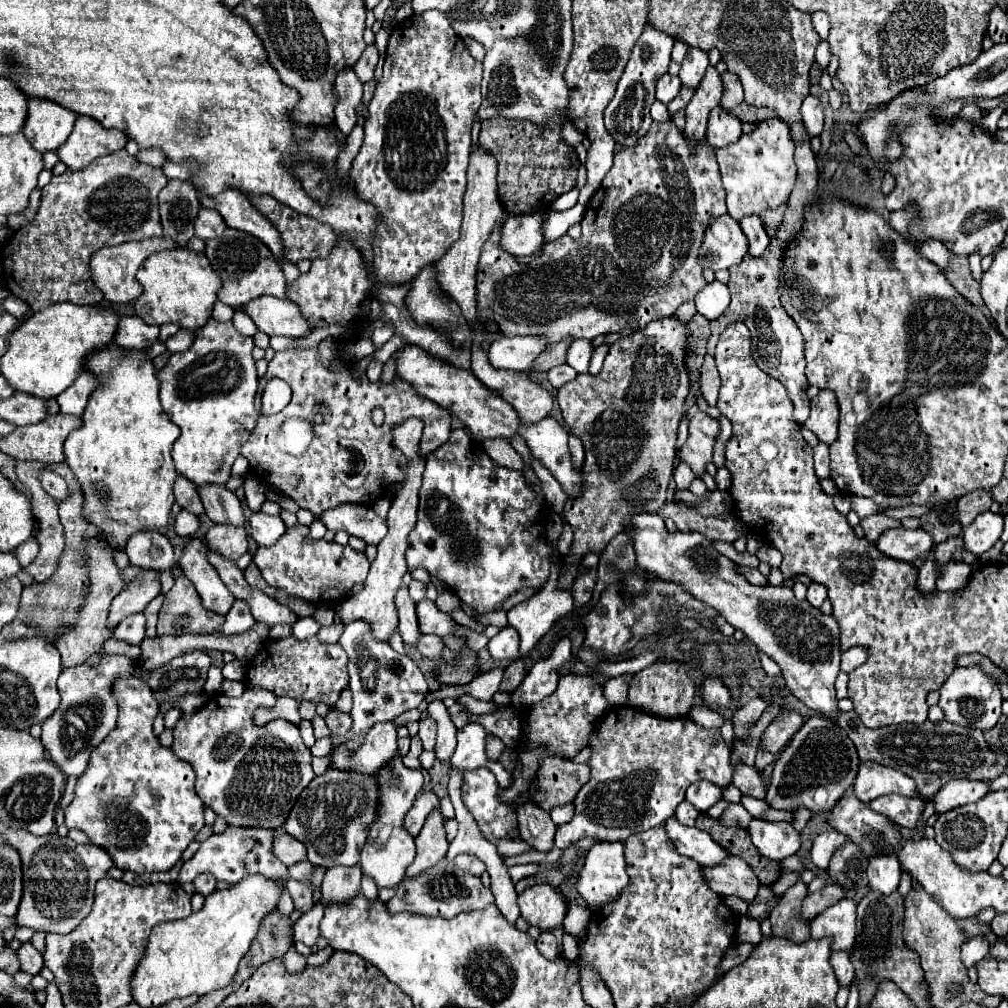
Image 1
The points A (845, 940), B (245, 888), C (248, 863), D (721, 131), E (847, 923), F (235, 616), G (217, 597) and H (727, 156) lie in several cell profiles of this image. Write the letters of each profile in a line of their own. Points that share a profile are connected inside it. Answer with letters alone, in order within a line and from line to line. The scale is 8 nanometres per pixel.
A E
B
C
D
F
G
H

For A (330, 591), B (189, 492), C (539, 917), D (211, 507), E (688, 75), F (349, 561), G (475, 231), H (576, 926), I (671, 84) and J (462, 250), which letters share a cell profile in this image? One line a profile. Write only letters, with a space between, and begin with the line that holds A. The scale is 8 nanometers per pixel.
A F
B
C
D
E
G J
H
I

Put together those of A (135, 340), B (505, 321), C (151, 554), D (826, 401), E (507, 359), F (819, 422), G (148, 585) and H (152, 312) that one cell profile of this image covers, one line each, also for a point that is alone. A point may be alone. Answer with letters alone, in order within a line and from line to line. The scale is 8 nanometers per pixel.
A
B
C
D F
E
G
H

